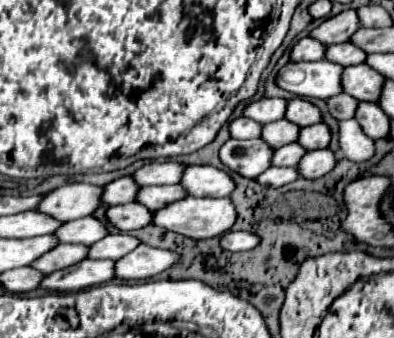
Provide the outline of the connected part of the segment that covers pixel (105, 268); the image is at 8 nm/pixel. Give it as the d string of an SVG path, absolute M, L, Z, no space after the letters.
M90 260L76 262L66 270L56 270L46 274L40 282L40 288L52 292L78 292L96 284L104 284L114 278L114 262L110 260Z

